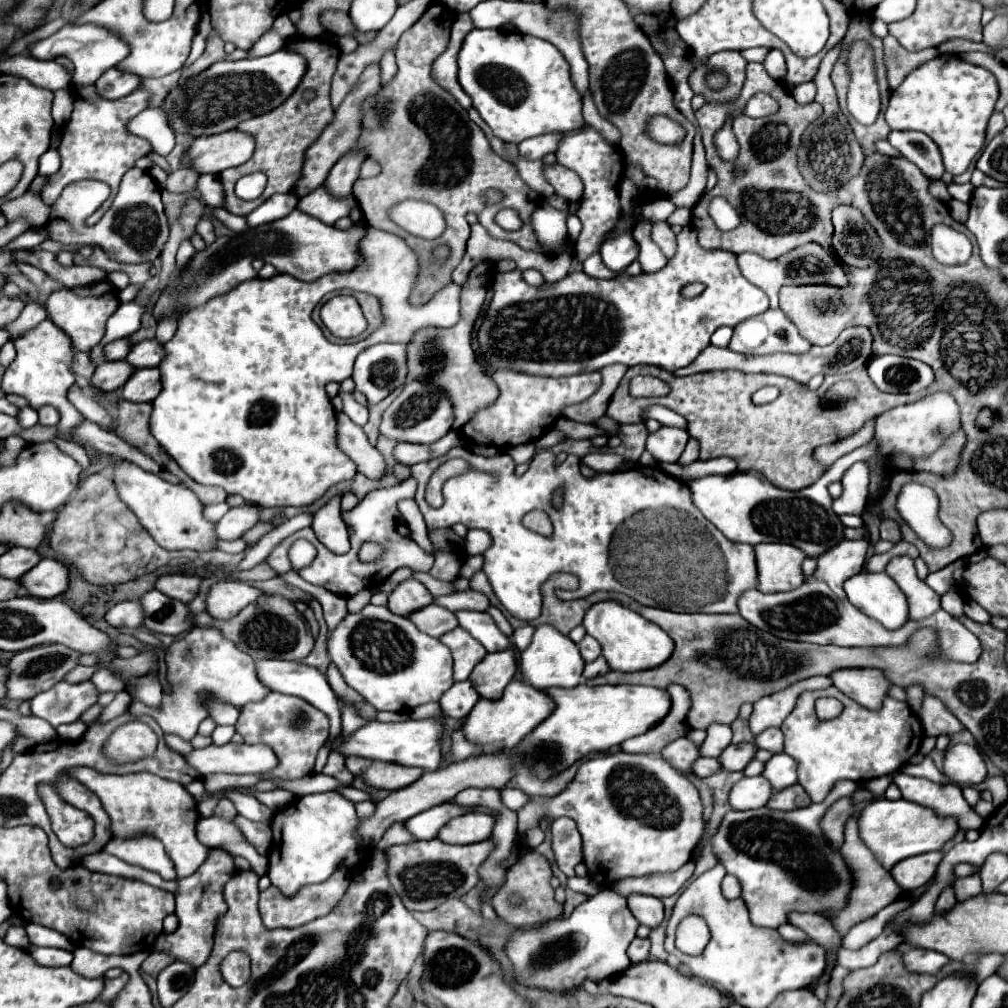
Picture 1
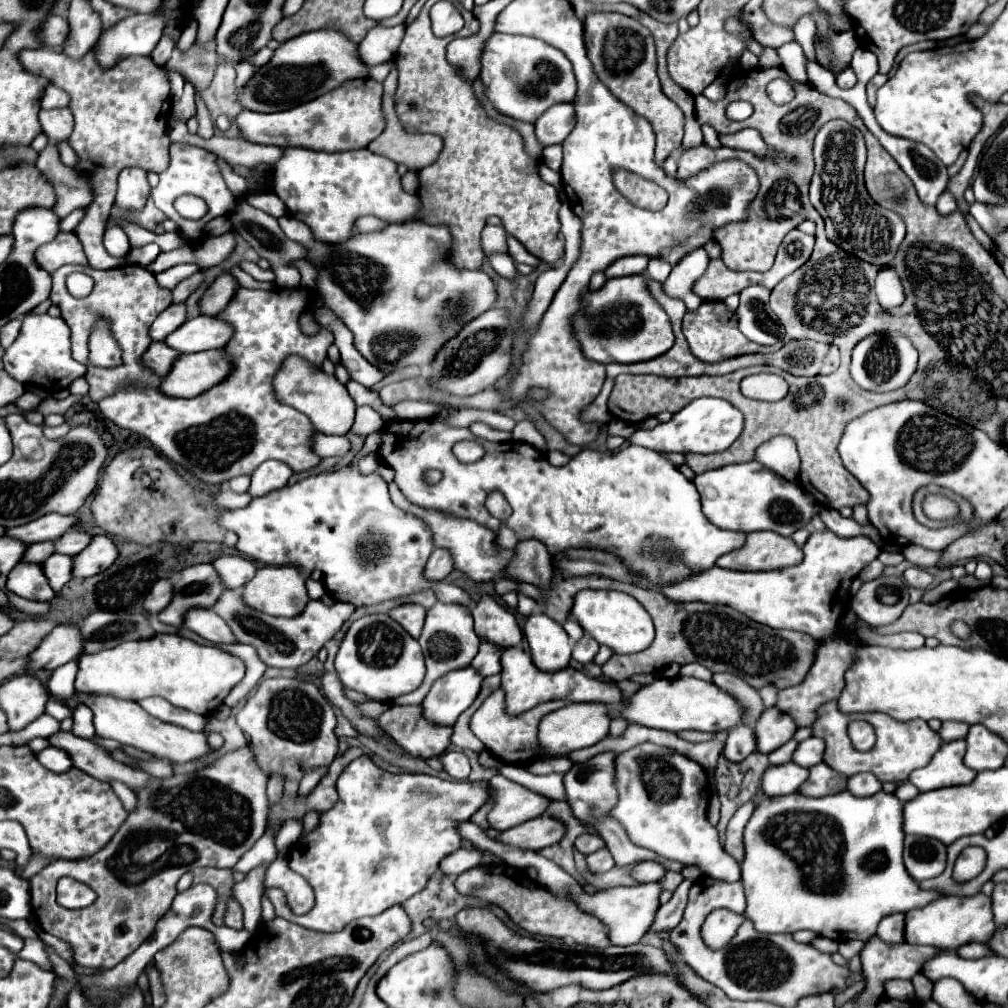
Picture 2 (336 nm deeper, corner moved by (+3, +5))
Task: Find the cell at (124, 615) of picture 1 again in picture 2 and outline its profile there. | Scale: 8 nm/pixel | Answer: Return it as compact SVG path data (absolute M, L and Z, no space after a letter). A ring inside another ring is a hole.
M160 580L156 582L156 586L152 586L152 590L148 592L146 600L144 600L144 610L150 614L158 614L160 610L164 610L164 606L168 606L168 602L172 600L172 586L170 580Z

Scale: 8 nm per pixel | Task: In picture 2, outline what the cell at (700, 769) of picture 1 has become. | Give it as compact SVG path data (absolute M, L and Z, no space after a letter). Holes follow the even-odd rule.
M742 724L734 726L728 732L728 740L726 740L726 748L724 748L724 758L730 762L740 762L744 760L752 750L756 750L756 738L754 738L754 730L746 728Z

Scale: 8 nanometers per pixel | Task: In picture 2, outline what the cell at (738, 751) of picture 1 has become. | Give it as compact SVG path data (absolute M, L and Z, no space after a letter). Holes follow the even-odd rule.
M768 708L756 720L754 732L756 732L756 750L760 754L770 754L772 750L780 748L794 736L796 724L792 724L792 718L788 718L786 714L780 714L780 710Z

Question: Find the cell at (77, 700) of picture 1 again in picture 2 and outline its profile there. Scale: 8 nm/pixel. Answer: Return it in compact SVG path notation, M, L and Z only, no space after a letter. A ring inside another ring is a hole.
M66 662L62 666L58 666L52 676L46 682L46 688L50 692L50 696L54 696L56 700L70 700L74 696L74 678L78 672L78 664L76 662Z

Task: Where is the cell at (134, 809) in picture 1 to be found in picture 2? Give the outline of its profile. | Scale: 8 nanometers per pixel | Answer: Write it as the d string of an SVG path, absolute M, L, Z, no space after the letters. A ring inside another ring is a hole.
M56 732L48 740L52 746L66 750L70 754L74 766L80 768L82 772L90 774L96 780L102 780L102 782L118 780L134 792L144 788L152 780L152 776L148 772L132 768L122 762L116 762L106 750L102 750L100 746L96 746L90 740L74 736L72 732Z

